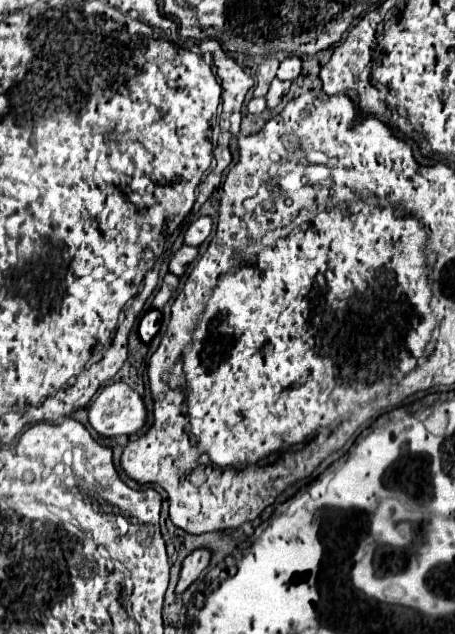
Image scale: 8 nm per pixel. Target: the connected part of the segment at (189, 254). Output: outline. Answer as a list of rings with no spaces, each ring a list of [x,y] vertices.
[[[182,246],[170,260],[170,266],[168,266],[170,272],[176,274],[176,276],[182,276],[186,272],[186,268],[196,260],[196,256],[198,256],[198,248]]]

